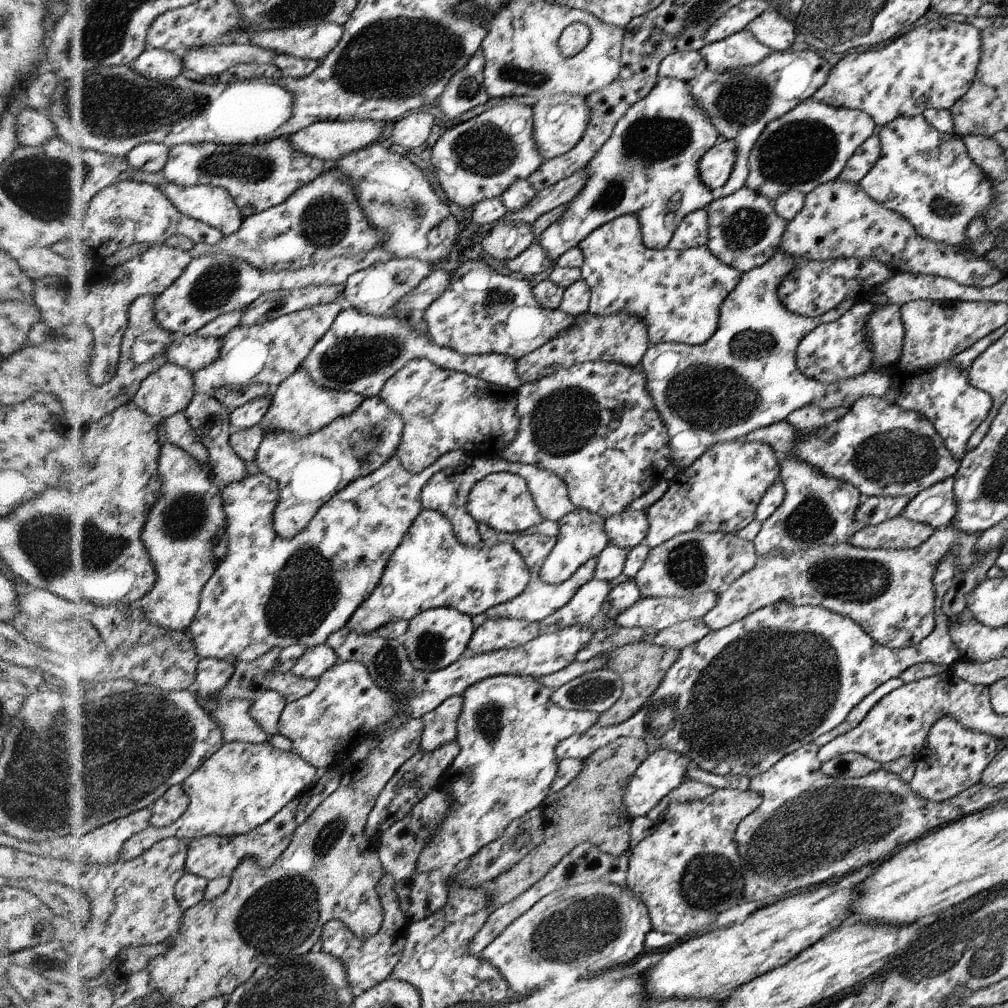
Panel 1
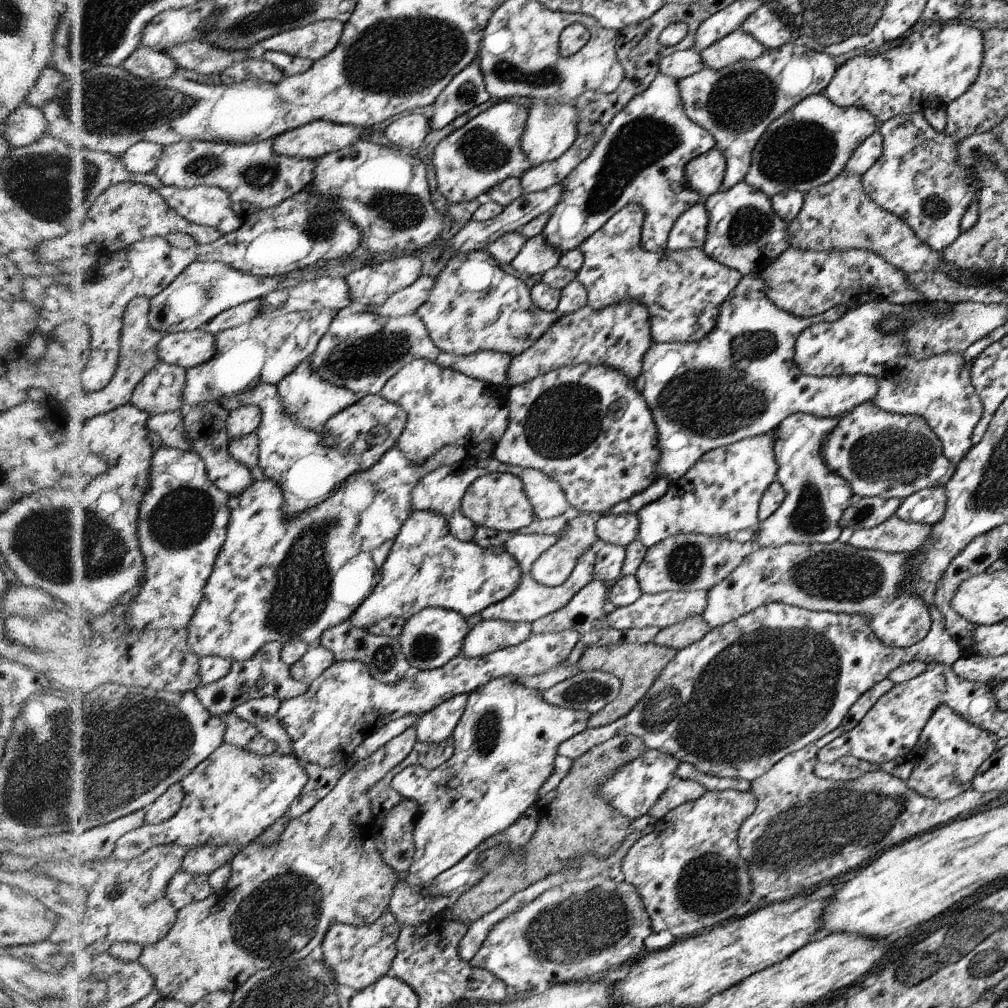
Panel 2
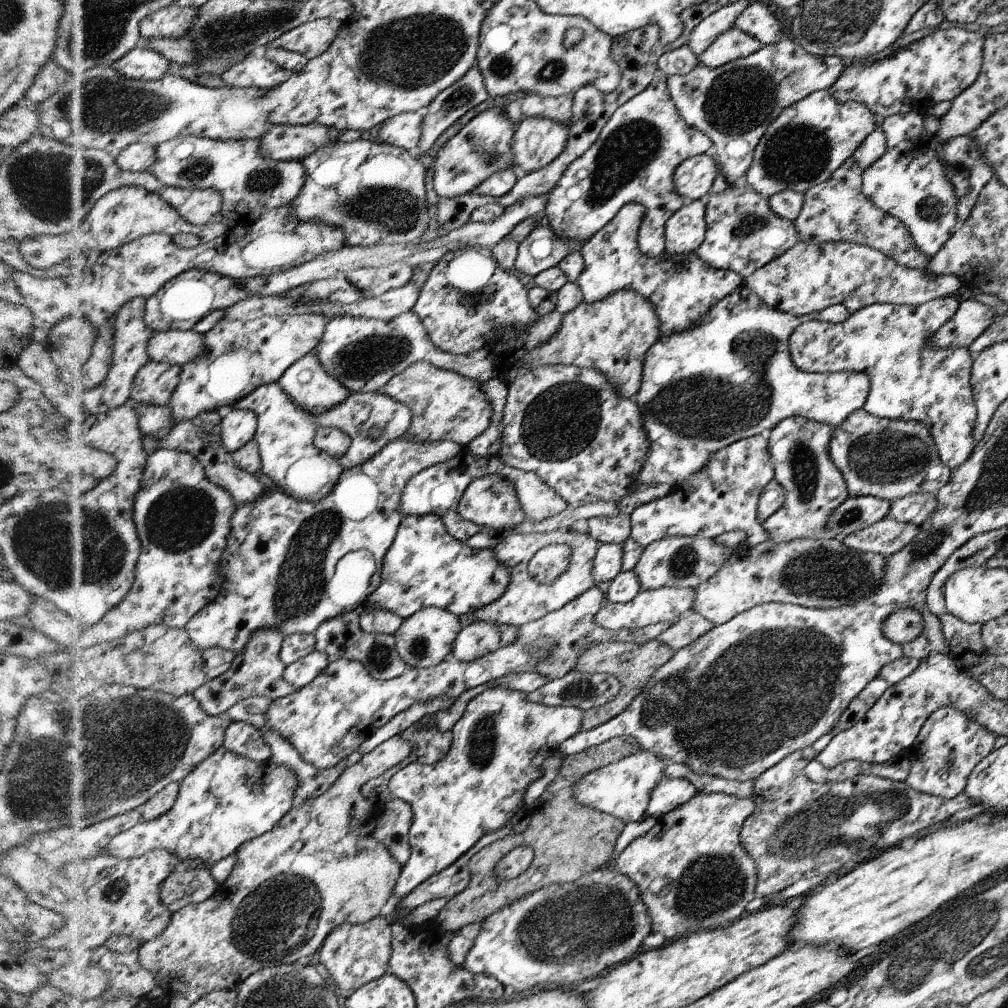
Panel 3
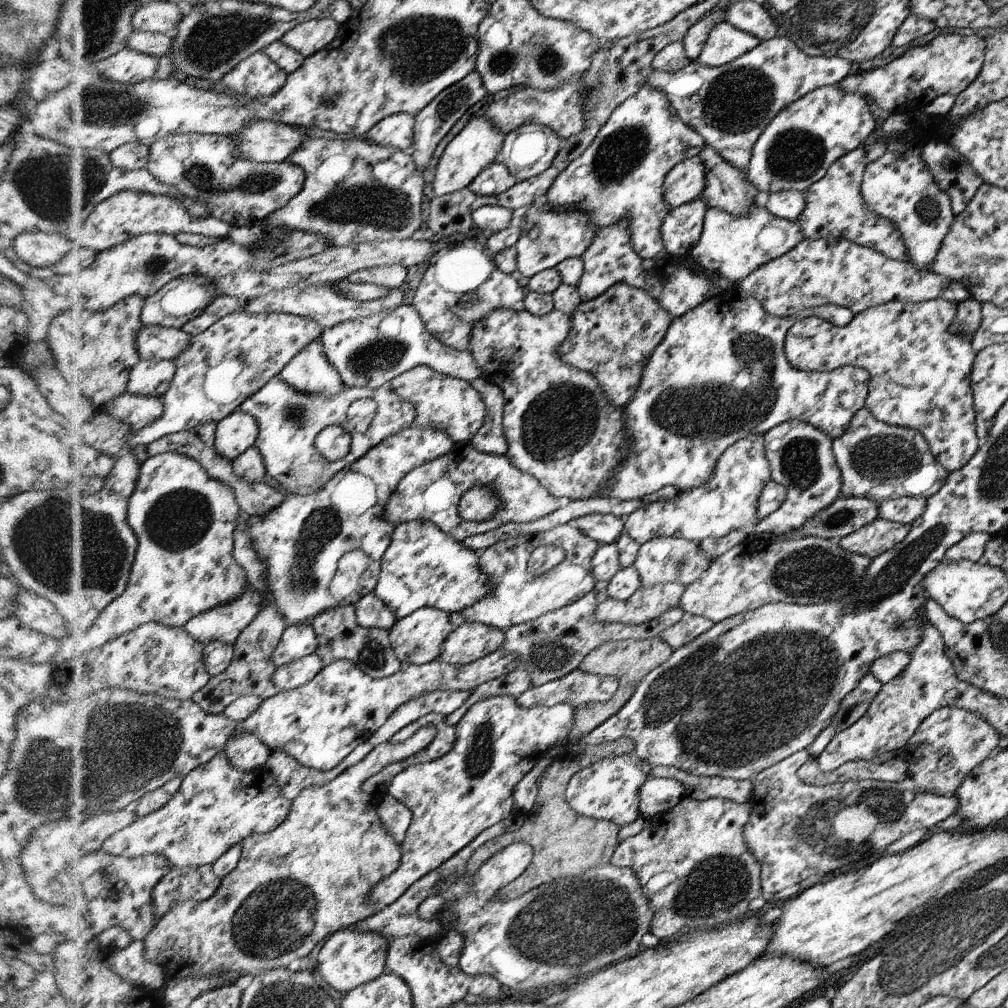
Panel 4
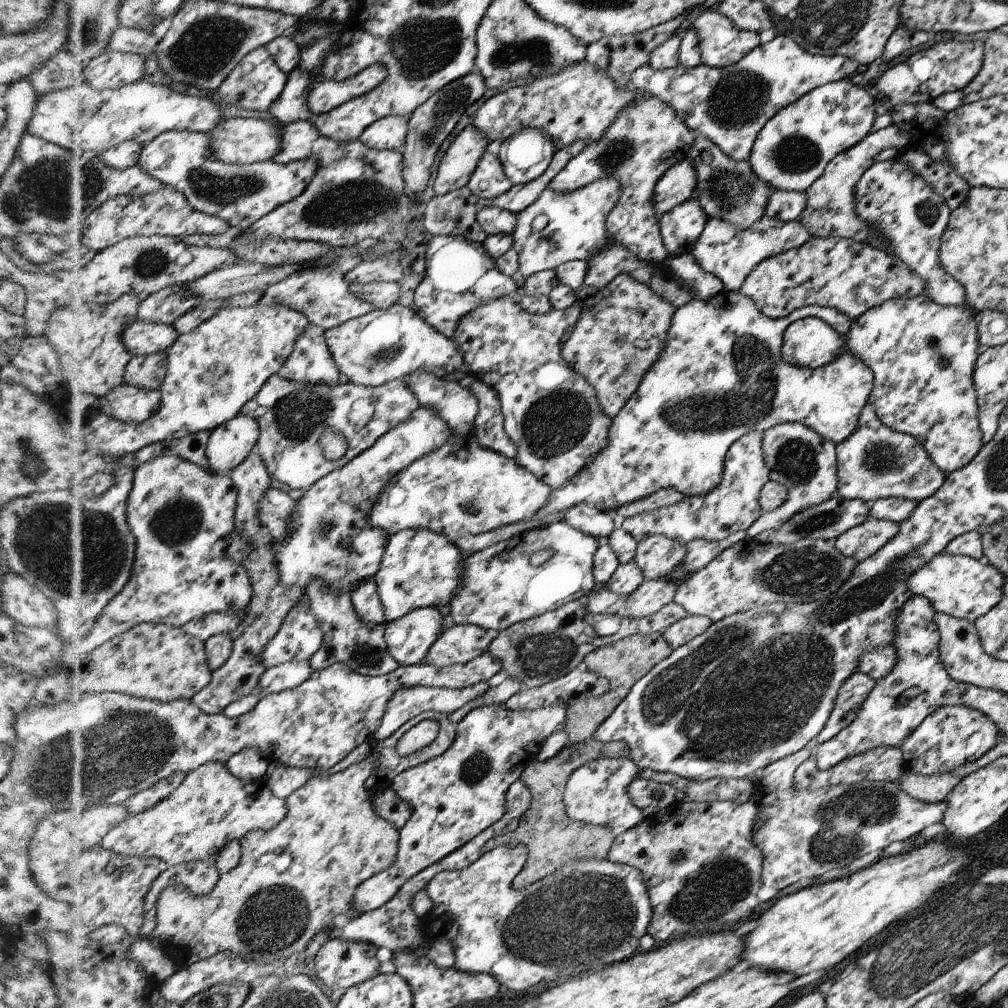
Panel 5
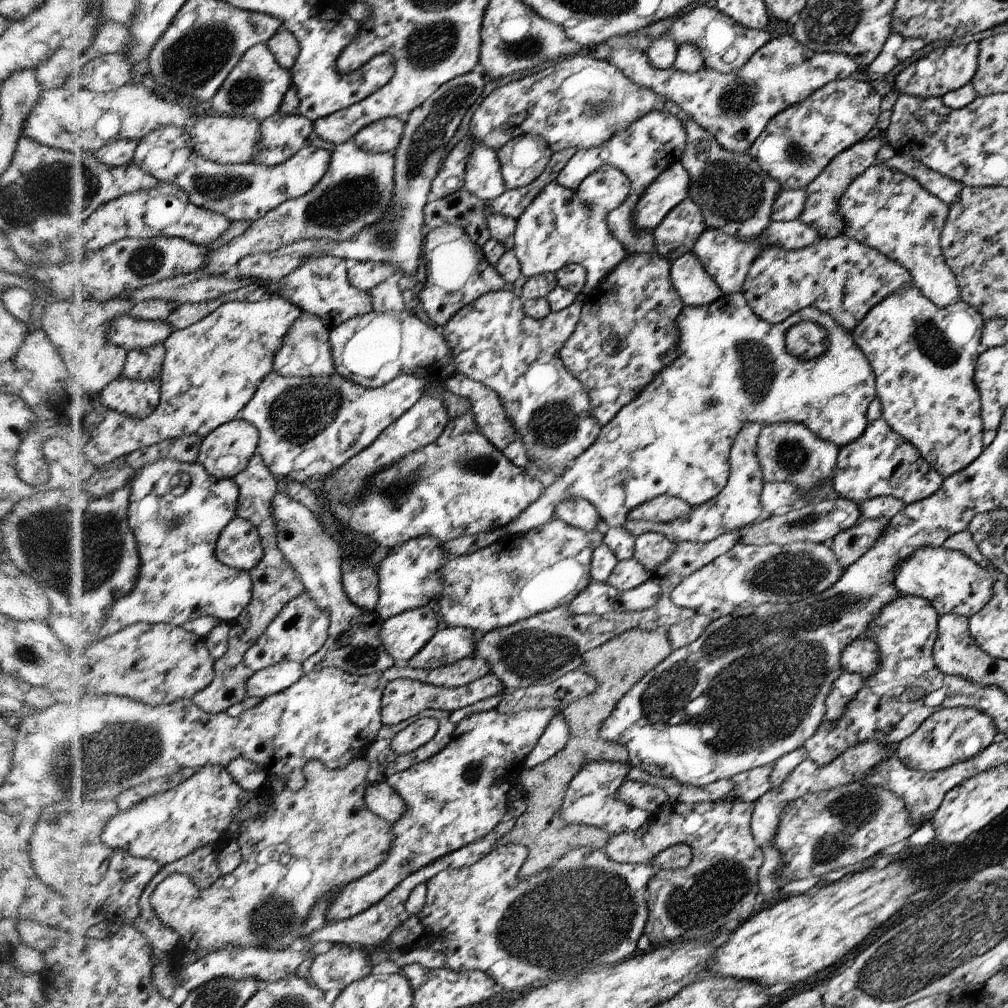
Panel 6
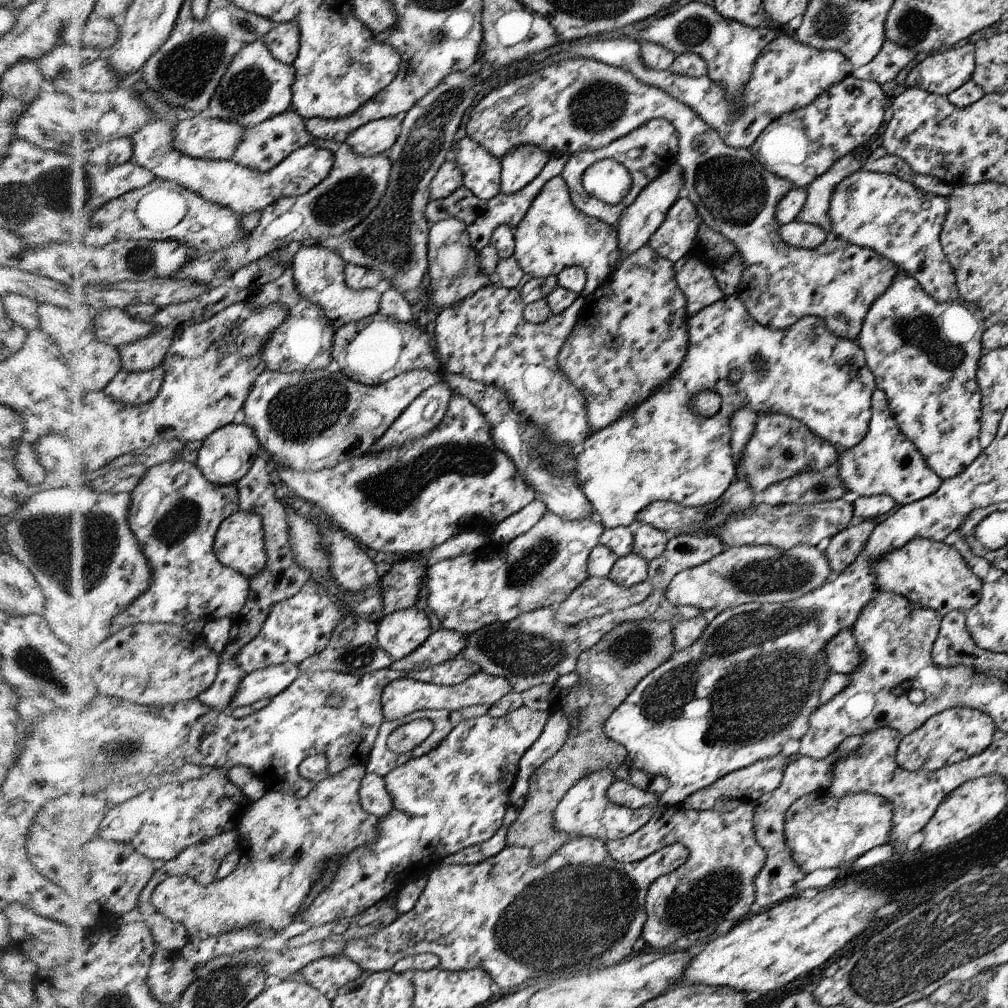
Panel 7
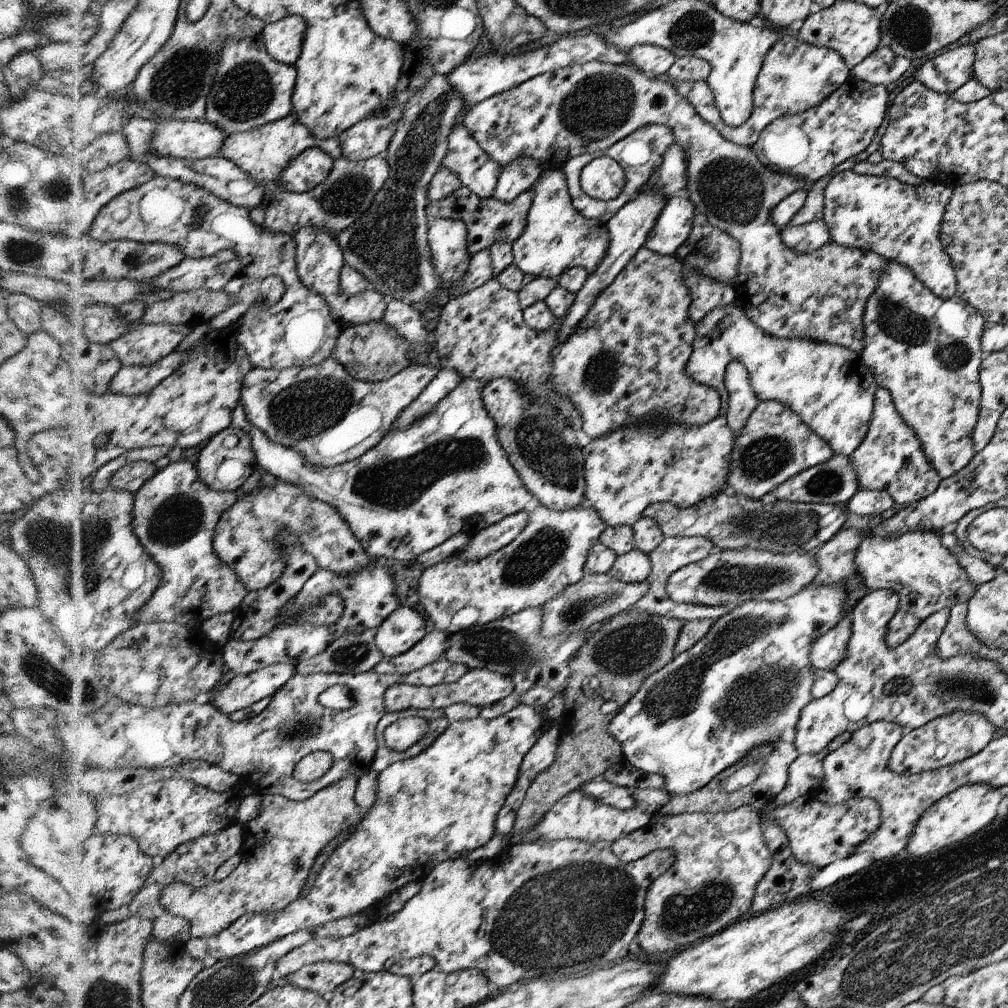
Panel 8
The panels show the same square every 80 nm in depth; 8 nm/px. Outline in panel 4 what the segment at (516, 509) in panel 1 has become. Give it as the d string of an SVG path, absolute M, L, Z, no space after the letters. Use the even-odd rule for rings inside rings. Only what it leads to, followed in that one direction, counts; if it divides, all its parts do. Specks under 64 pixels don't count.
M489 484L476 485L467 490L460 502L458 502L458 513L464 521L490 521L499 505L504 502L498 497L497 490Z

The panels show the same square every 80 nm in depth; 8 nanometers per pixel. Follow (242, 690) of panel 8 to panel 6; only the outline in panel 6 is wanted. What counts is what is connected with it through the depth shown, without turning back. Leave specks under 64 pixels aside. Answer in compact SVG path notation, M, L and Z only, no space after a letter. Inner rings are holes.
M286 661L257 671L249 682L249 696L268 698L287 691L306 675L306 668L298 661Z

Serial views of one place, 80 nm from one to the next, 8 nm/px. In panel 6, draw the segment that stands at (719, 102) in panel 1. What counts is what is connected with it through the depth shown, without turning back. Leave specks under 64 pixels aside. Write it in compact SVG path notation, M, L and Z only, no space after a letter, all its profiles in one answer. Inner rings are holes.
M781 35L769 40L747 60L739 72L721 73L706 66L692 74L676 70L674 67L657 69L651 65L646 53L633 48L611 49L609 62L620 69L624 76L627 76L631 81L635 81L637 85L652 89L652 92L655 92L660 98L679 106L682 113L691 117L704 130L711 132L722 148L736 154L746 153L752 143L762 134L770 120L779 112L793 104L801 103L829 82L852 76L859 66L859 63L847 54L817 53L806 49L795 37L788 35Z

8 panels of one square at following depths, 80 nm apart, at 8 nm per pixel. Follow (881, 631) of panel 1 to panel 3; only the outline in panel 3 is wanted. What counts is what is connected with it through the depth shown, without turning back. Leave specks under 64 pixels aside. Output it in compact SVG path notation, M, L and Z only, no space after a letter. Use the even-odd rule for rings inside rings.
M832 537L785 543L768 538L756 546L746 541L736 550L711 579L694 589L694 612L707 617L714 626L764 603L792 603L813 609L853 605L872 595L887 571L888 557L848 548ZM906 607L894 612L884 622L883 633L888 640L896 644L906 644L921 635L924 625L925 620L922 613L912 607Z

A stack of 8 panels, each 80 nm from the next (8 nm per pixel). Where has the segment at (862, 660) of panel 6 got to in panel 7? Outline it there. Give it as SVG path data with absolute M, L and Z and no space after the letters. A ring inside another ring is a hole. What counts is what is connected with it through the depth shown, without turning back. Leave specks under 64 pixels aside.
M852 630L840 631L831 643L827 644L824 662L832 673L844 673L850 675L862 662L862 651Z

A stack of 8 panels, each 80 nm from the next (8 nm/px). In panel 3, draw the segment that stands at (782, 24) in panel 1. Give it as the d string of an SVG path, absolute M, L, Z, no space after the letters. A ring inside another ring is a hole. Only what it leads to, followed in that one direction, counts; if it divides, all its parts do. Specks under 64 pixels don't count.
M750 3L736 19L735 26L751 34L762 44L776 44L784 38L779 21L770 9L761 3Z

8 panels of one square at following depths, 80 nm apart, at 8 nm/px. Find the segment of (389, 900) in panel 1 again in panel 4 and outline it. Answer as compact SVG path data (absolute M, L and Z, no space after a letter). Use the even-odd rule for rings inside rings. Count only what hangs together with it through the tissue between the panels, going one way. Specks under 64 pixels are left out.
M348 927L336 931L330 937L320 948L318 971L332 988L349 993L361 984L382 975L388 959L387 947L390 946L390 940L385 936L374 931L362 932L360 929Z

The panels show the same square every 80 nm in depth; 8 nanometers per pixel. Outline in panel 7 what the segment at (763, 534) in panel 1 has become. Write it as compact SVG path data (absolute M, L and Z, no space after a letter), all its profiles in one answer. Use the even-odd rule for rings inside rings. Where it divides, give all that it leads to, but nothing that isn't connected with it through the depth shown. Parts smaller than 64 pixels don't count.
M764 413L758 416L759 423L756 423L755 434L736 463L736 472L744 473L756 492L764 491L771 484L800 473L823 471L837 462L839 452L835 445L816 436L816 433L799 420L780 413Z

